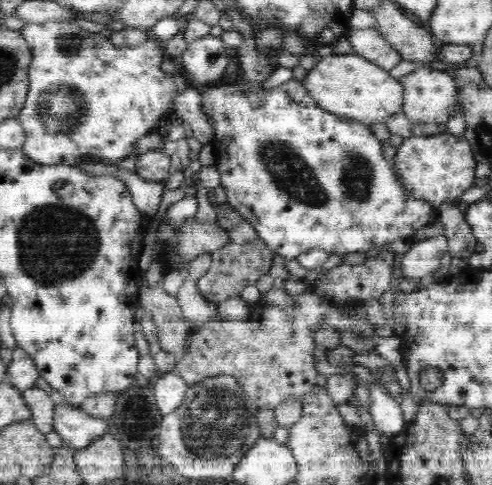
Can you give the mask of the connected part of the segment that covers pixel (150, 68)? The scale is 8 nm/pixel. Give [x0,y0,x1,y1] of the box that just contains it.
[17,20,187,166]

